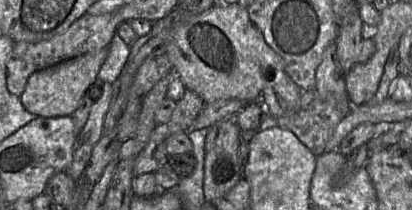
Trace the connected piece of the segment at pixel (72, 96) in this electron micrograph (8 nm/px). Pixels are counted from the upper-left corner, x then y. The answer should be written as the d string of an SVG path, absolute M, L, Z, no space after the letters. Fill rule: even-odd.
M107 49L75 57L43 70L34 72L19 97L24 108L37 117L53 118L72 116L89 87L98 79L99 70L107 56Z

